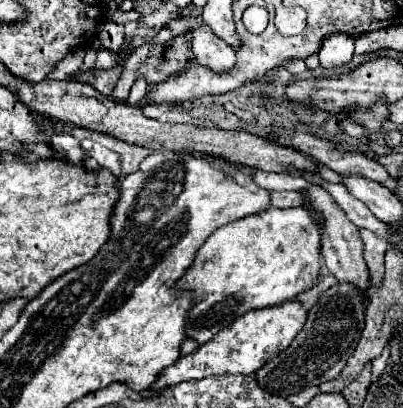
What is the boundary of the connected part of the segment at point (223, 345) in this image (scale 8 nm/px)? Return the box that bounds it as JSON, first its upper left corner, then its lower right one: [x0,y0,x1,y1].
[150,302,308,390]

